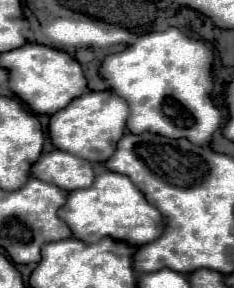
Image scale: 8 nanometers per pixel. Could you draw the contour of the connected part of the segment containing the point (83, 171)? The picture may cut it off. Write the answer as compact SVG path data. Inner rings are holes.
M66 151L42 153L30 169L32 177L52 183L64 191L90 187L94 181L94 169L86 159L70 155Z

